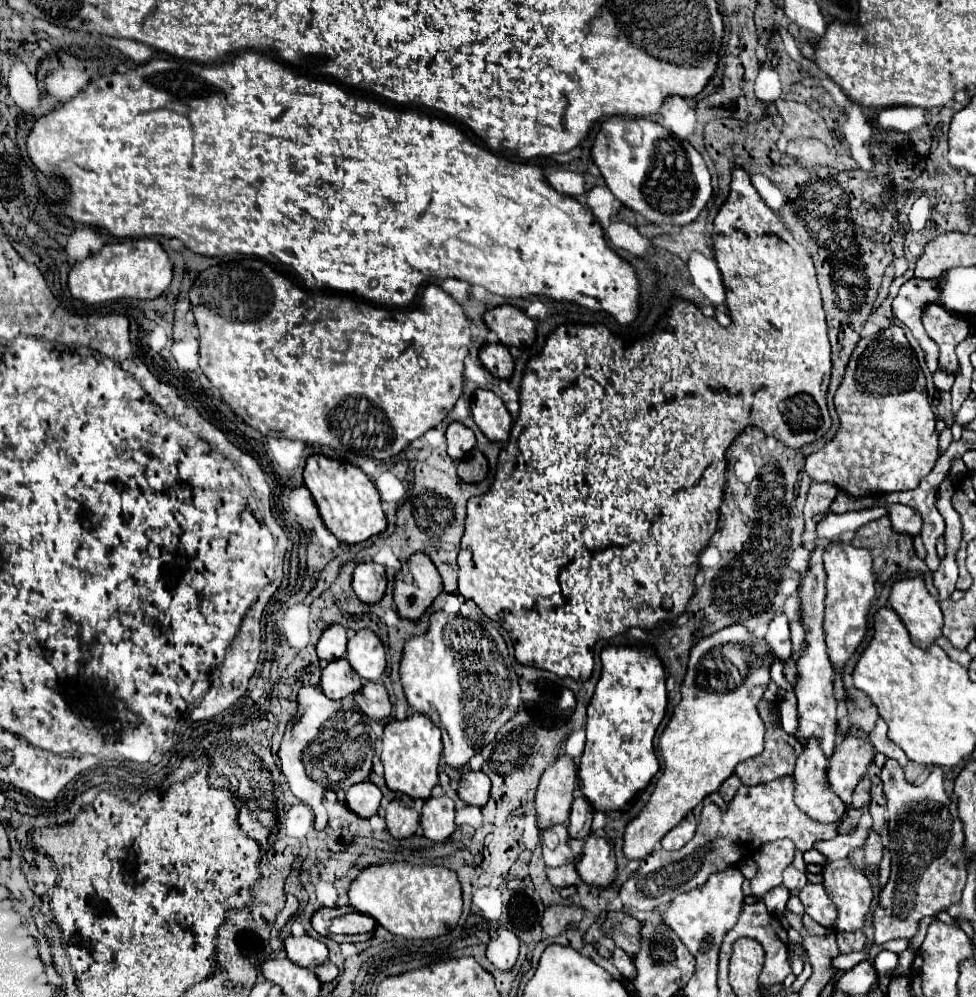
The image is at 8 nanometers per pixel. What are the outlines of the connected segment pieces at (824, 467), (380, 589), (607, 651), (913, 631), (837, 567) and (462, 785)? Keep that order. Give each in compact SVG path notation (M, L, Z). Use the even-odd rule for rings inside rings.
M899 325L883 331L877 339L863 337L849 359L847 371L833 399L835 411L839 415L839 431L831 441L825 443L823 449L807 457L805 471L809 473L809 477L819 483L833 483L853 497L915 489L919 481L931 473L939 457L935 413L931 411L929 395L925 389L925 375L919 367L917 355Z
M361 563L353 571L353 591L363 603L377 603L387 587L385 567L379 563Z
M607 645L601 651L601 667L601 679L587 707L587 743L579 765L579 777L583 781L581 793L589 801L577 797L569 819L569 833L575 839L591 833L593 809L605 813L625 809L657 773L659 761L653 751L653 737L669 703L665 667L653 647Z
M921 577L897 581L891 587L889 605L901 617L917 647L929 647L941 635L943 615L939 603L929 595Z
M831 541L823 553L827 571L827 599L825 599L825 641L829 645L829 657L841 671L845 661L853 655L865 637L867 615L875 597L875 575L871 565L871 553L867 549L853 547L851 543Z
M465 771L459 781L457 795L467 805L481 807L489 799L489 789L491 789L491 781L483 771Z

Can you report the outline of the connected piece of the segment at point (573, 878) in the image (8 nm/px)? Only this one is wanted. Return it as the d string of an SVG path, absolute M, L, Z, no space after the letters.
M563 863L559 867L547 867L547 877L555 887L569 887L569 885L579 885L579 877L575 873L573 863Z

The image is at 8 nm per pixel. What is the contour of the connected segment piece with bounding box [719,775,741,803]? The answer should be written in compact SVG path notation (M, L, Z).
M731 775L729 779L723 781L723 785L721 785L721 789L719 789L719 795L723 797L725 803L729 803L729 801L733 799L733 795L735 795L735 791L737 791L739 785L741 785L741 781L739 781L735 775Z

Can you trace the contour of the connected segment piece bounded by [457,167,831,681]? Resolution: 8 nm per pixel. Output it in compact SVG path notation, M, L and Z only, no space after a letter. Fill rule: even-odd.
M741 167L731 171L731 191L723 207L713 221L713 257L723 275L727 293L727 309L731 317L729 327L713 323L713 317L705 317L701 309L683 299L673 297L671 321L665 313L655 331L643 339L625 343L623 337L613 335L605 325L565 323L549 333L545 347L539 355L531 357L525 365L519 385L519 417L513 423L507 445L499 453L497 477L487 493L471 497L467 501L467 525L459 549L459 593L471 597L483 613L501 623L515 643L515 659L523 665L547 669L559 677L573 677L575 681L587 681L593 671L593 645L599 639L611 639L629 627L653 629L659 621L671 621L685 611L689 597L693 595L693 583L697 575L697 555L709 543L717 529L719 505L723 499L725 481L725 451L731 441L747 427L759 427L767 435L773 435L787 447L799 449L813 443L831 427L827 411L827 387L831 375L831 345L827 339L825 311L821 307L821 295L815 279L815 267L807 249L793 239L781 219L763 203L757 189L749 181L749 173ZM669 339L675 339L675 353L659 353L657 349L669 349Z

